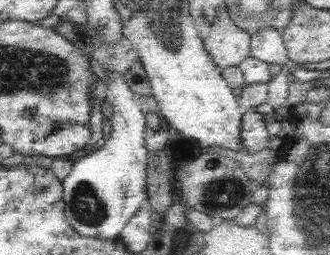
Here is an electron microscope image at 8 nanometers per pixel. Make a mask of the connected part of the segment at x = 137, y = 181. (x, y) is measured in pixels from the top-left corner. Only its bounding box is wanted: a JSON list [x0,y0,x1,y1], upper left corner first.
[63,66,150,238]

